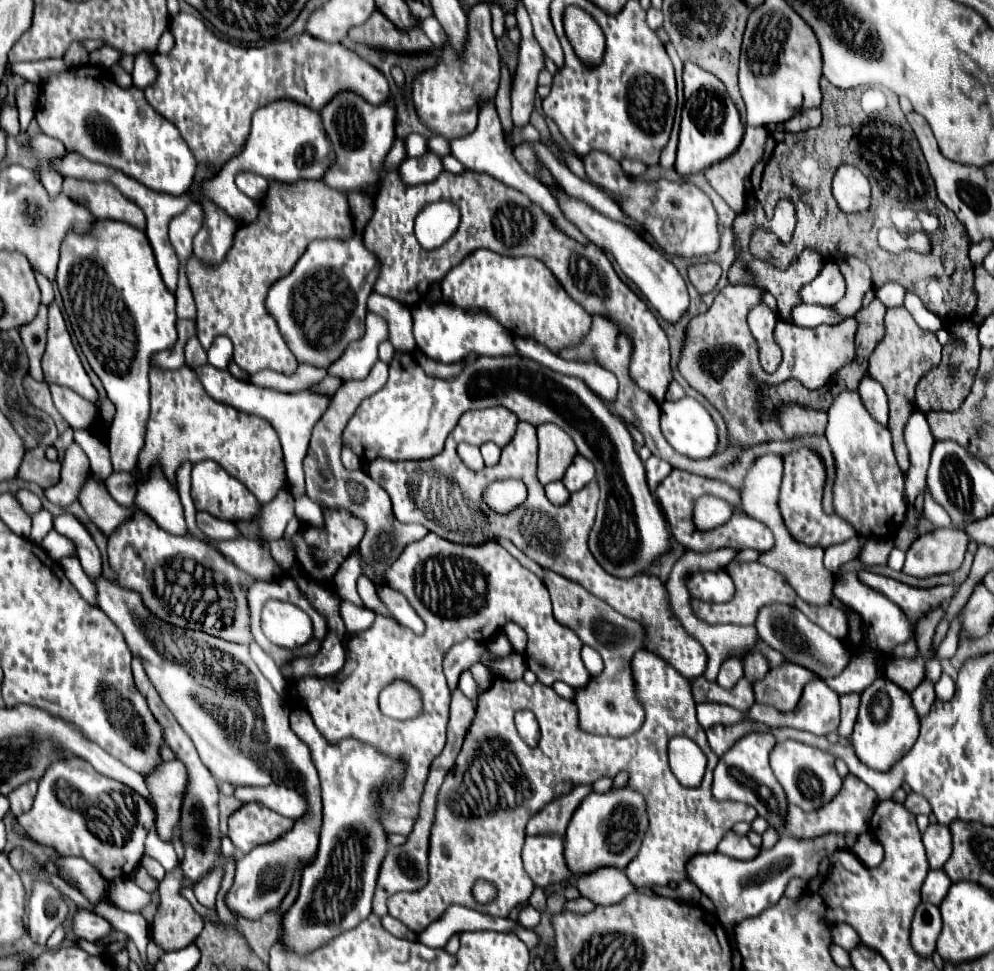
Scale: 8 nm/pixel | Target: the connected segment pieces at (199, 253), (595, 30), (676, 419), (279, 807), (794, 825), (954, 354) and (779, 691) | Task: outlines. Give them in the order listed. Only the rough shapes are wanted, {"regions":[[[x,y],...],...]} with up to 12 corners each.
{"regions":[[[202,199],[204,227],[194,237],[194,253],[216,267],[232,247],[238,227],[214,203]],[[565,10],[563,23],[576,55],[600,63],[604,33],[588,13]],[[692,397],[662,403],[666,441],[690,459],[710,457],[716,423]],[[284,785],[236,787],[242,803],[260,801],[284,817],[302,817],[304,793]],[[852,773],[824,807],[788,809],[786,831],[818,837],[860,835],[878,805],[874,789]],[[970,323],[950,325],[954,341],[916,387],[920,411],[956,411],[978,369]],[[790,663],[754,683],[756,703],[792,711],[814,671]]]}

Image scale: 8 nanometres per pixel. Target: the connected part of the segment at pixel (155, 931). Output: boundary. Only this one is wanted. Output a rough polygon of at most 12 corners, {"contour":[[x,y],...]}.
{"contour":[[182,869],[166,873],[152,939],[162,951],[192,943],[202,917],[180,895]]}

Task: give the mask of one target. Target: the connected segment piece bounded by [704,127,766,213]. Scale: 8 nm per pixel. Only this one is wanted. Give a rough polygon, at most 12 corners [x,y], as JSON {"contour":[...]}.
{"contour":[[746,127],[738,153],[708,167],[718,193],[746,203],[744,181],[764,153],[766,129]]}

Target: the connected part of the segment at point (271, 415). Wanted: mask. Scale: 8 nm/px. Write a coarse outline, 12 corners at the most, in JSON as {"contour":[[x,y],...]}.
{"contour":[[210,364],[206,393],[276,429],[290,493],[306,495],[302,459],[332,395],[280,393]]}

